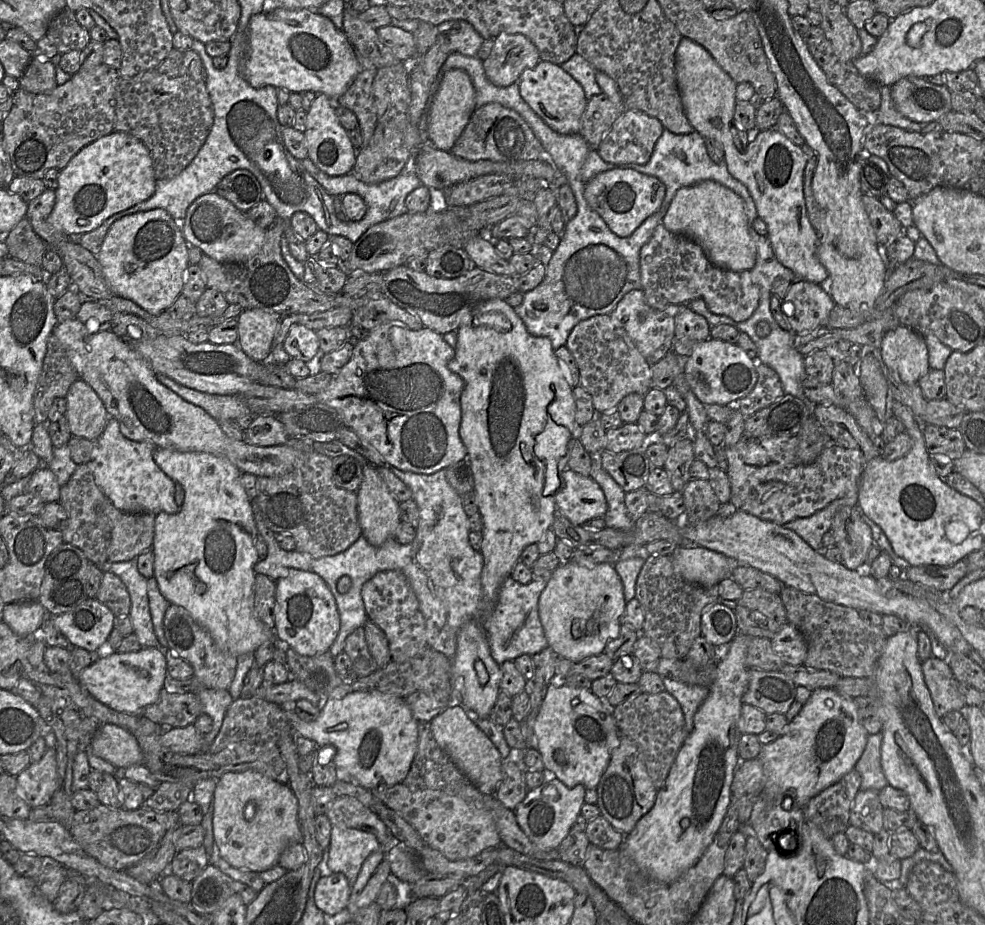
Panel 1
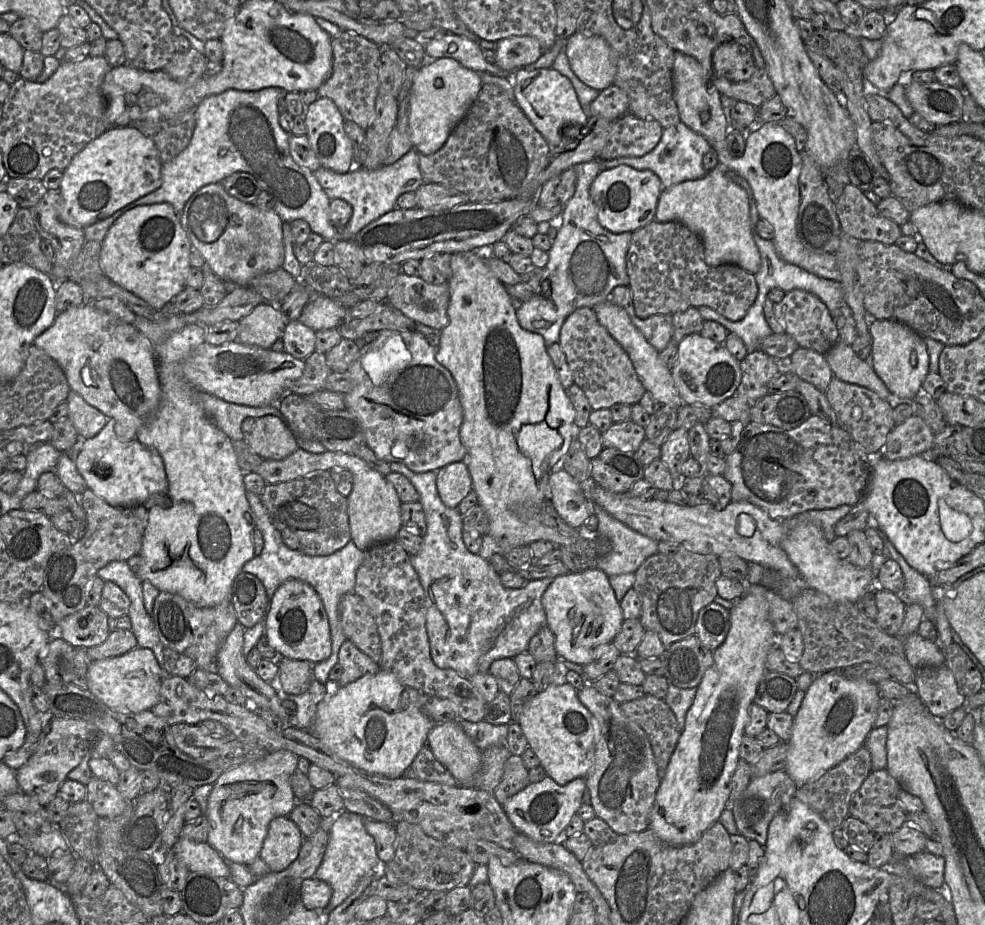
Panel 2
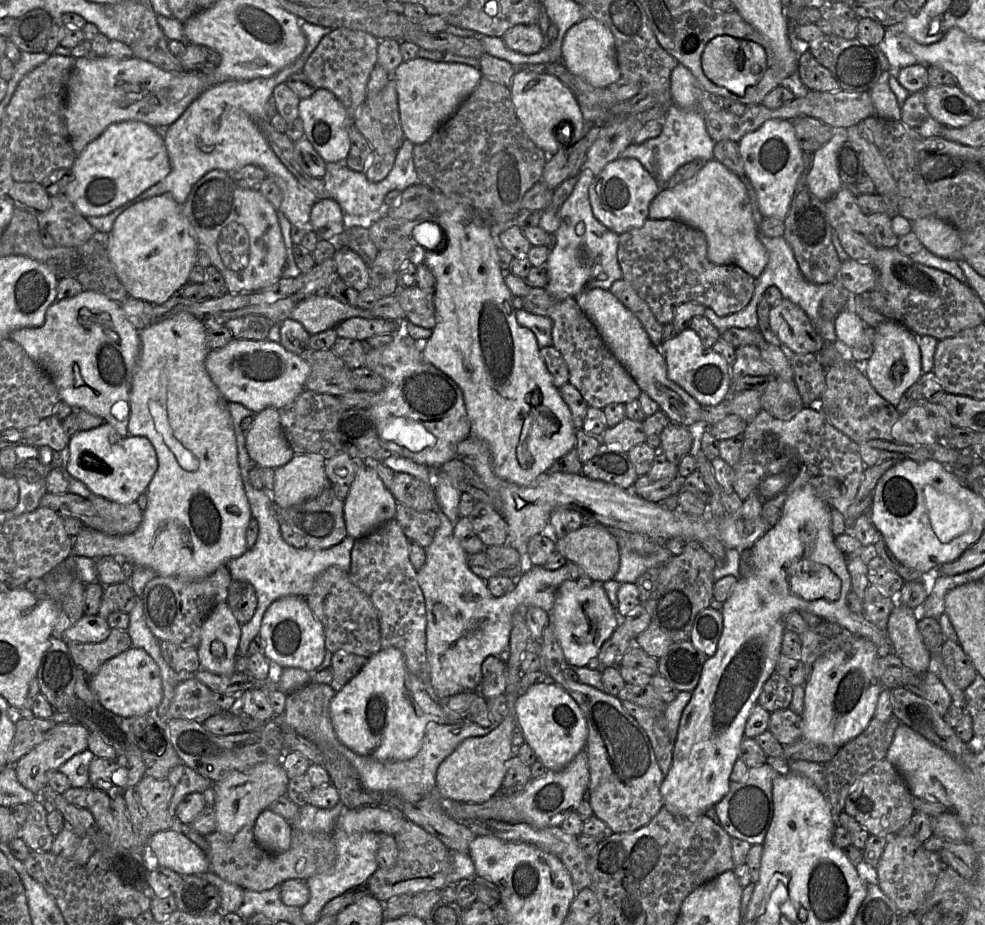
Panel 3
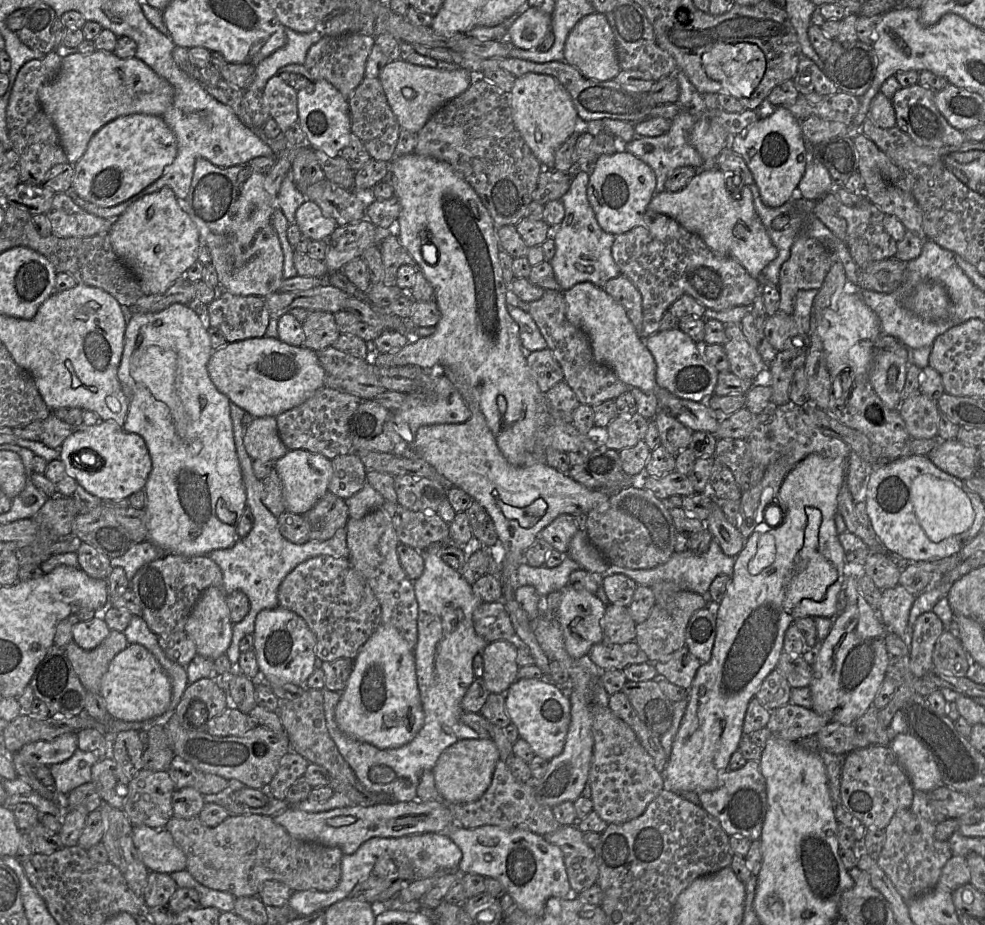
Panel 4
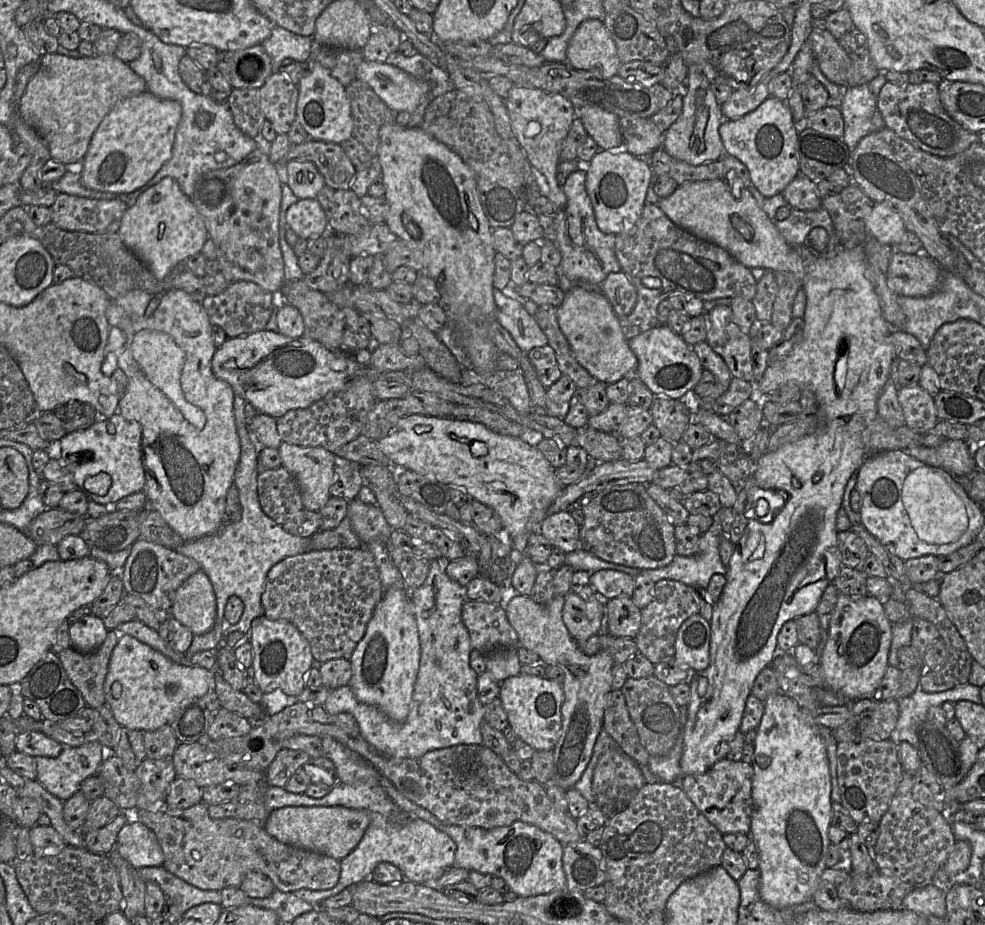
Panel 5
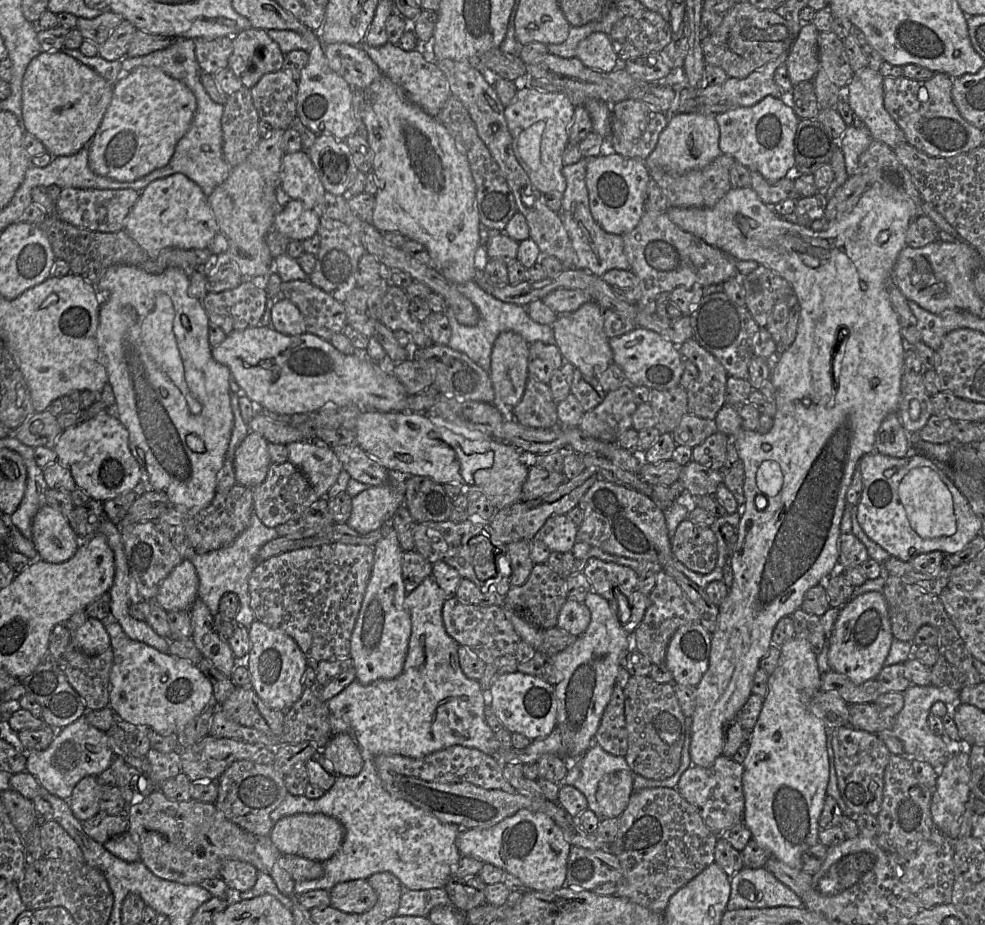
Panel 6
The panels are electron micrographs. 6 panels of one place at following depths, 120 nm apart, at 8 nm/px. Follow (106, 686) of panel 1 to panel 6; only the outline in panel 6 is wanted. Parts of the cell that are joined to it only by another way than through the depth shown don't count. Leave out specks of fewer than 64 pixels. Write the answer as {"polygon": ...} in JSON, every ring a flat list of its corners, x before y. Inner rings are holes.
{"polygon":[[110,618,105,629,113,650,108,707,119,720,134,726,147,726,162,735,178,734,210,703,212,684,197,665,130,639,119,623]]}

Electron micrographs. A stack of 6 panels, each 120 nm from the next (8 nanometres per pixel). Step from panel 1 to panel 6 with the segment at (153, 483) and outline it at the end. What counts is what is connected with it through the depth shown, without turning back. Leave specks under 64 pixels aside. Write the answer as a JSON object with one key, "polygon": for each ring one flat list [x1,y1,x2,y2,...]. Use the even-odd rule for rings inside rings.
{"polygon":[[97,414,63,430,53,448,57,463,67,468,78,488,91,499,105,502,131,492,142,481,142,472,129,448,129,433,115,414]]}

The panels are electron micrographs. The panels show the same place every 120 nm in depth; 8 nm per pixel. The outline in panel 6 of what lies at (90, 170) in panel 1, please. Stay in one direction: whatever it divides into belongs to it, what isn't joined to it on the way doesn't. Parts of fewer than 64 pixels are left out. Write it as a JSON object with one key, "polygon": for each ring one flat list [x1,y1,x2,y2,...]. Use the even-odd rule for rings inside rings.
{"polygon":[[138,67,113,85,113,97,89,151,89,166,101,176,121,182,138,180,164,167,191,126,197,110,194,93,156,67]]}

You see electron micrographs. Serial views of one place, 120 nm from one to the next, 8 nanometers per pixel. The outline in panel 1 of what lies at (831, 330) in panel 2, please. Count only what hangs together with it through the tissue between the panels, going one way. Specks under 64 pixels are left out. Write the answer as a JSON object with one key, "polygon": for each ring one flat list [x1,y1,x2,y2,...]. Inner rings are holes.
{"polygon":[[805,280,791,283,786,296,780,300,780,310,795,334,809,333,825,327,835,303,822,286]]}

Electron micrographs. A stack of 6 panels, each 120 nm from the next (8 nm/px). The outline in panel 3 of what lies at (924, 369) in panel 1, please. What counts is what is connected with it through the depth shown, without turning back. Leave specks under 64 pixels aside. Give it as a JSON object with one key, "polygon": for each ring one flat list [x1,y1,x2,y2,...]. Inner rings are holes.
{"polygon":[[884,320,874,331,873,353,862,365,862,369,877,393,895,407,907,389,915,384,923,373,920,349,916,335,898,322]]}

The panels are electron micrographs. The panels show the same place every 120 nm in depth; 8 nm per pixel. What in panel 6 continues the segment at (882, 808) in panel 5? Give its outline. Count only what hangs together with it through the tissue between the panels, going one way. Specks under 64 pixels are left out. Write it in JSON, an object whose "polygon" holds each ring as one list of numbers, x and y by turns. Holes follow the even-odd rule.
{"polygon":[[841,726,832,731,835,769,840,794,846,805,857,815,877,816,881,810,884,772,891,753,876,733]]}

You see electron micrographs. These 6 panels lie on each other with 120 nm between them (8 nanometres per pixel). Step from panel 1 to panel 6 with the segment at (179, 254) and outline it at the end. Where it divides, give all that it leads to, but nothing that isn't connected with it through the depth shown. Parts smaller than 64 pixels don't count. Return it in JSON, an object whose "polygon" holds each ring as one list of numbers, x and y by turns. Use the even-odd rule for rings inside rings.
{"polygon":[[182,173,157,179,140,192,124,230,151,258,167,248,206,249,219,232,215,216,201,187]]}

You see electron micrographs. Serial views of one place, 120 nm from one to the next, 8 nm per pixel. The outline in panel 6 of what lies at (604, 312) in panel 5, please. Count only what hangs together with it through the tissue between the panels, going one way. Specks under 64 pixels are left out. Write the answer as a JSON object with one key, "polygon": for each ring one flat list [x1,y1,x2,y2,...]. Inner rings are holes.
{"polygon":[[595,302,583,304,574,312,558,315,552,324,556,345,566,361,588,376,595,376,613,363,613,352,609,338,604,332,603,309]]}

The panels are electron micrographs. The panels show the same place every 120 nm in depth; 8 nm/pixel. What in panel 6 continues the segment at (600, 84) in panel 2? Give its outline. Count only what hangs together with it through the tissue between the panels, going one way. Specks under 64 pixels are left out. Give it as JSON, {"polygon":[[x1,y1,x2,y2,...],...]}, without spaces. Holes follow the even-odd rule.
{"polygon":[[594,32,580,41,576,58,587,68,603,73,612,72,620,65,610,37,603,32]]}

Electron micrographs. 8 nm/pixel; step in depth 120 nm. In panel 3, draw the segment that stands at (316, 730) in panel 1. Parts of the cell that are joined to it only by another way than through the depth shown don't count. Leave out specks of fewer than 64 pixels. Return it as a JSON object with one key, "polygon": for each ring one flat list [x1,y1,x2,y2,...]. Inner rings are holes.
{"polygon":[[228,603,218,604,201,627,201,640,197,647,200,669,219,675,234,674,240,636,241,624,233,615],[395,647,381,648,377,653,369,657,360,672,353,677,340,691,336,692,330,702,329,711,334,731,338,739,354,752,379,761,404,761,413,758,422,746,425,730,430,722,439,724,454,724,458,723,459,721,466,720,462,719,461,716,449,711,448,709,443,709,437,699,432,699,429,696,426,688,419,681,419,679,407,669,403,653]]}

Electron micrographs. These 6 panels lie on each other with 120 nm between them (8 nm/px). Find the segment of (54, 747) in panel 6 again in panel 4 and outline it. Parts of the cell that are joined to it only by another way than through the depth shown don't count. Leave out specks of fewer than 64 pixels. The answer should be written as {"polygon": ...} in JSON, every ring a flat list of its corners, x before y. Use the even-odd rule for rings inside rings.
{"polygon":[[77,749,68,760,49,766,54,789,67,795,76,787,91,782,91,768,101,758,92,752]]}

